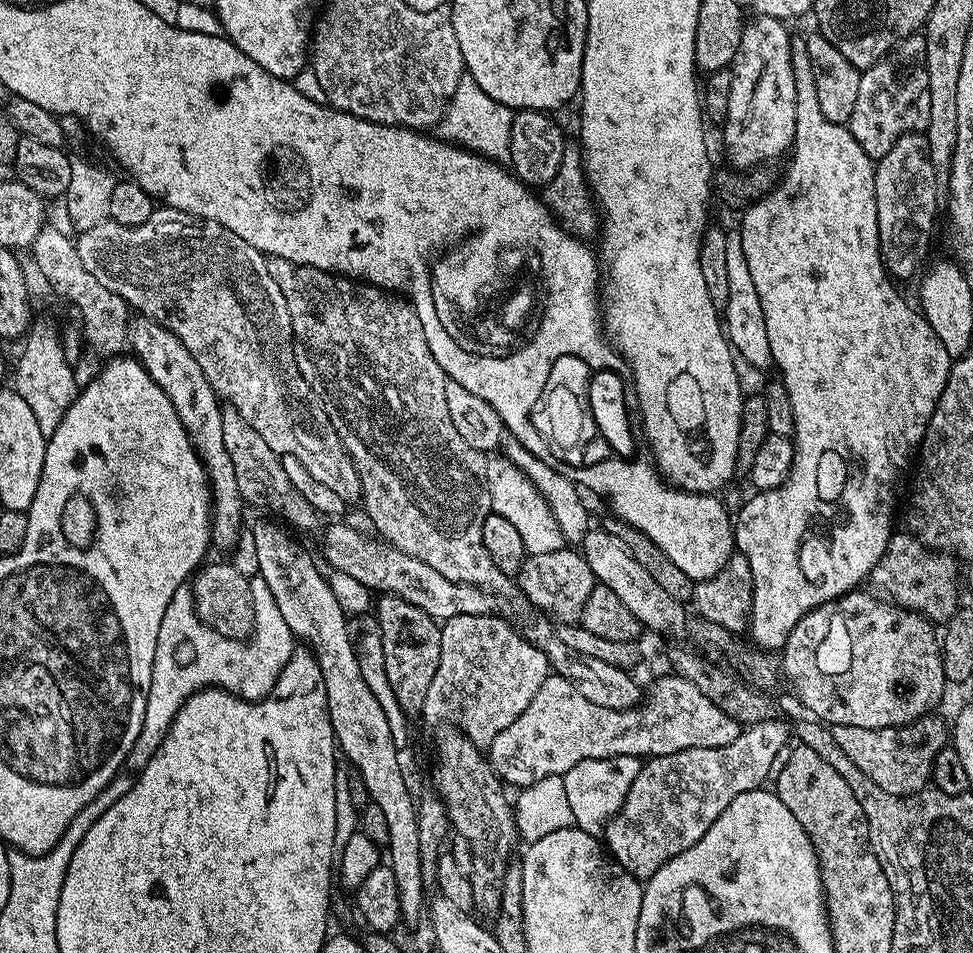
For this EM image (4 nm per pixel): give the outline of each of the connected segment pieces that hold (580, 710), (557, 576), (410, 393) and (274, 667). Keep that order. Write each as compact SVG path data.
M550 674L542 682L538 694L532 701L494 738L490 749L490 763L505 785L525 788L547 776L563 776L575 763L583 759L612 759L616 755L632 755L639 758L665 756L678 750L691 748L713 748L728 746L738 738L742 725L718 708L698 686L686 682L686 678L675 674L660 676L652 689L647 689L642 706L610 710L606 706L594 706L573 681Z
M565 546L548 554L532 554L525 559L518 573L518 588L529 605L542 608L549 617L557 616L560 624L579 621L582 606L598 581L579 551Z
M269 256L267 262L270 278L274 278L274 282L278 282L278 286L286 298L295 343L299 347L300 344L304 347L301 352L299 349L298 355L295 357L295 367L299 368L305 381L310 382L311 395L318 398L319 403L323 405L322 411L328 416L328 421L332 423L338 438L344 444L345 452L356 467L356 473L360 476L360 500L362 505L364 504L364 512L368 515L369 522L377 528L375 531L393 548L418 558L418 562L426 562L426 566L438 570L438 574L450 578L452 582L473 584L493 594L500 594L503 588L508 588L511 584L513 587L513 577L498 570L486 551L486 547L483 546L482 524L486 521L488 514L492 512L490 494L487 492L485 453L469 446L466 438L462 438L462 434L458 434L458 430L454 430L454 422L450 422L450 410L446 410L448 377L445 376L442 366L438 366L438 362L434 362L434 354L430 354L430 346L426 342L426 330L422 326L422 322L418 322L418 314L412 309L411 303L399 295L389 294L385 289L376 288L373 284L357 282L347 276L337 276L305 264L294 264L286 258Z
M187 587L174 590L166 614L162 614L162 627L158 630L158 646L154 650L154 666L150 678L150 690L146 698L146 714L138 738L126 761L127 767L139 770L150 762L158 746L164 741L164 734L172 725L173 718L180 712L180 705L203 688L222 688L243 700L260 700L276 684L280 671L294 651L294 637L291 632L281 631L281 636L269 640L231 640L207 628L196 617L196 607Z

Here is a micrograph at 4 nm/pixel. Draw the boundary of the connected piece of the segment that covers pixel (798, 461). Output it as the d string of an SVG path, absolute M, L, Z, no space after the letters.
M796 38L792 41L792 69L794 70L794 106L796 107L796 139L790 149L790 157L792 161L788 164L788 169L784 172L784 177L780 180L780 185L773 192L765 191L760 199L754 200L752 205L743 209L738 225L738 231L742 238L742 254L746 254L746 270L750 270L750 278L754 282L754 290L758 290L758 302L762 302L762 318L766 318L766 338L770 342L770 354L772 355L772 364L774 368L780 371L778 376L779 383L783 384L786 394L790 394L790 407L794 410L794 430L791 439L794 441L796 453L794 454L794 462L792 469L788 475L788 479L781 482L777 488L771 488L765 492L757 491L756 496L752 496L740 508L740 513L734 516L734 535L736 538L736 548L744 555L746 562L750 562L750 574L752 575L752 613L748 615L747 631L752 632L752 640L757 644L756 648L765 650L764 648L783 649L786 638L790 634L790 630L794 630L794 626L798 626L798 622L806 614L810 614L818 606L822 606L826 602L836 600L839 596L845 596L848 592L859 589L860 584L871 577L874 566L882 558L882 554L886 550L888 540L894 535L894 527L892 528L892 507L896 504L896 483L900 480L900 471L909 464L913 459L914 453L919 449L921 440L926 434L926 426L930 422L930 418L934 414L934 410L938 406L938 398L942 394L942 390L946 386L946 378L952 369L953 357L946 350L946 346L942 346L942 338L938 338L938 334L934 334L934 330L930 326L930 322L926 322L923 311L911 308L904 301L904 296L895 288L893 277L886 271L886 265L883 256L880 255L880 239L878 238L878 202L874 194L874 182L876 181L876 166L870 157L866 154L866 150L862 150L862 146L858 146L858 142L854 138L854 134L843 124L835 124L830 122L830 118L826 118L826 114L822 114L822 105L818 102L818 85L814 82L814 66L810 66L810 54L806 54L806 39Z

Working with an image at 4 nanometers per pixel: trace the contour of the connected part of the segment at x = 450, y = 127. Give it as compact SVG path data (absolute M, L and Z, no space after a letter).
M466 74L458 82L458 90L444 109L444 116L438 125L438 136L450 144L467 148L469 152L477 152L487 160L504 162L510 154L513 115L513 109L502 106L502 102L494 102L494 98L490 98L490 94L486 94L486 90L482 90L482 86L478 86L478 82Z

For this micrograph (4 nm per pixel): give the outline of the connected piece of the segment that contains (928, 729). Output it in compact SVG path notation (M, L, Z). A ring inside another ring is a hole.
M929 714L909 724L897 728L867 728L866 726L831 725L834 742L842 749L842 754L886 790L886 794L912 796L929 787L932 779L931 767L934 758L943 748L949 747L950 728L942 717Z

